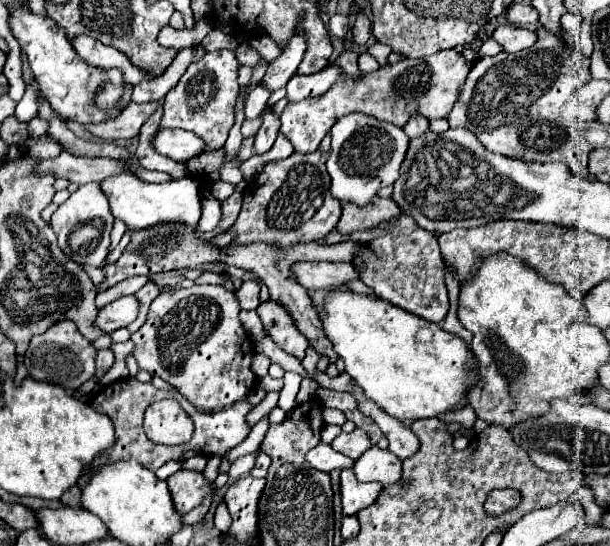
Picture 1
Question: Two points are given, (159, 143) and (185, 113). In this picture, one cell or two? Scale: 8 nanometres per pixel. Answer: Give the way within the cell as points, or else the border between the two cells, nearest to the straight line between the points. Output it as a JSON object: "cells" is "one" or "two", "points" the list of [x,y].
{"cells":"two","points":[[158,132],[164,131],[164,129],[177,128],[193,131],[196,135],[199,135],[199,138],[203,139],[203,142],[206,142],[208,151]]}

